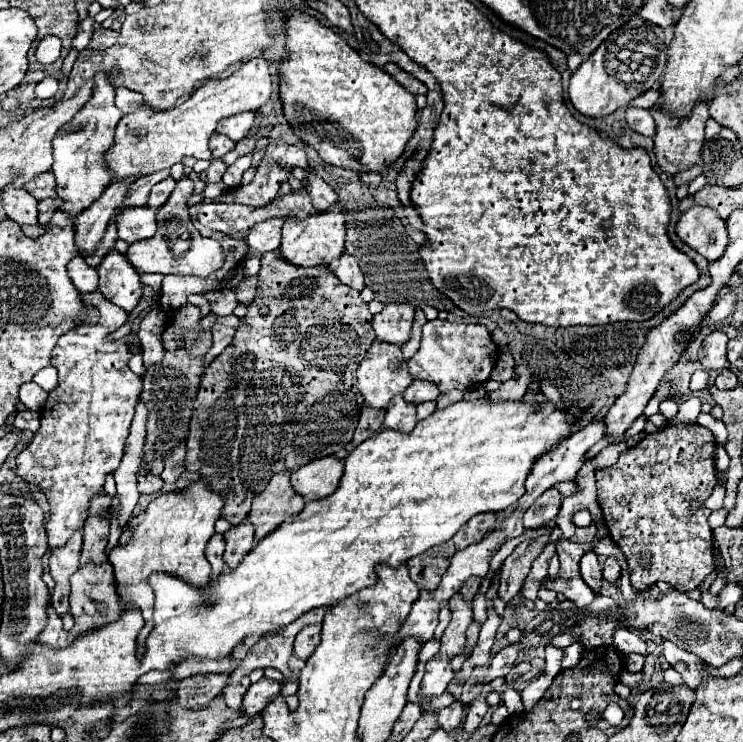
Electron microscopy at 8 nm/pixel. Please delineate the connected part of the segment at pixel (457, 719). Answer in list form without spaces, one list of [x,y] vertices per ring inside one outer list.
[[[453,702],[449,708],[441,710],[437,716],[439,716],[441,726],[461,726],[461,722],[463,722],[463,704]]]

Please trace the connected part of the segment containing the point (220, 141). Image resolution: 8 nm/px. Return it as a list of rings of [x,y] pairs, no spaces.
[[[213,134],[213,138],[209,138],[209,150],[211,150],[213,158],[223,158],[233,148],[235,148],[235,142],[231,138],[227,138],[227,136]]]

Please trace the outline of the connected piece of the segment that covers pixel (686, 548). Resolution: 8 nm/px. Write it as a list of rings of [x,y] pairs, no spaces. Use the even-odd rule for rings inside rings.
[[[677,424],[667,426],[661,432],[647,434],[635,448],[625,450],[617,464],[605,470],[597,470],[597,502],[603,510],[605,526],[611,540],[625,552],[631,568],[631,584],[643,592],[657,582],[667,582],[675,590],[689,592],[695,590],[707,574],[715,570],[713,566],[713,530],[707,524],[709,508],[697,508],[691,512],[691,500],[705,502],[715,486],[715,436],[711,430],[699,424]],[[649,550],[653,554],[651,566],[641,568],[641,552]]]

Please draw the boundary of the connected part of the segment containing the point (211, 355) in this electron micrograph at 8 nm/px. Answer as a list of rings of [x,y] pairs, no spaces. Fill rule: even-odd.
[[[215,323],[211,328],[212,347],[205,356],[205,362],[210,364],[225,348],[231,344],[236,330],[232,327]]]

